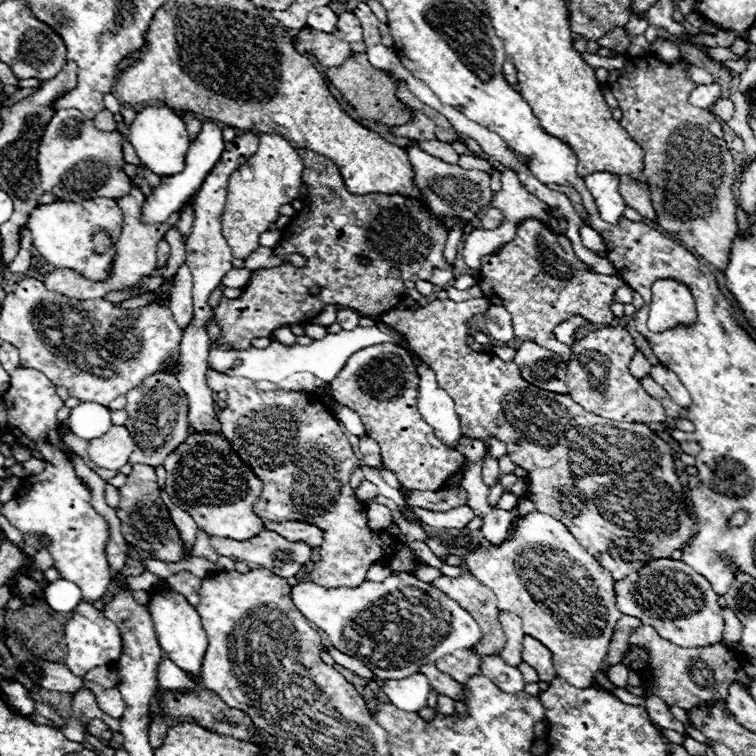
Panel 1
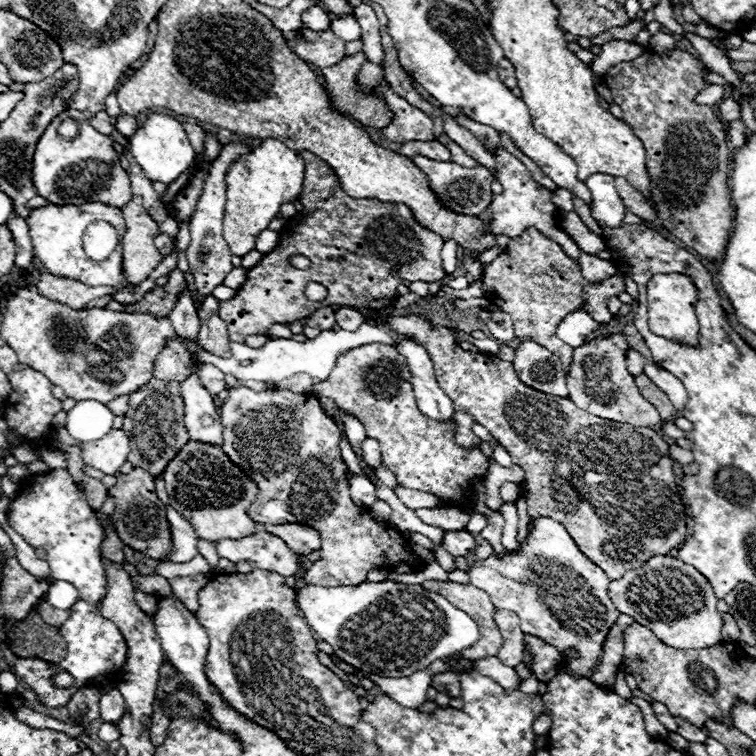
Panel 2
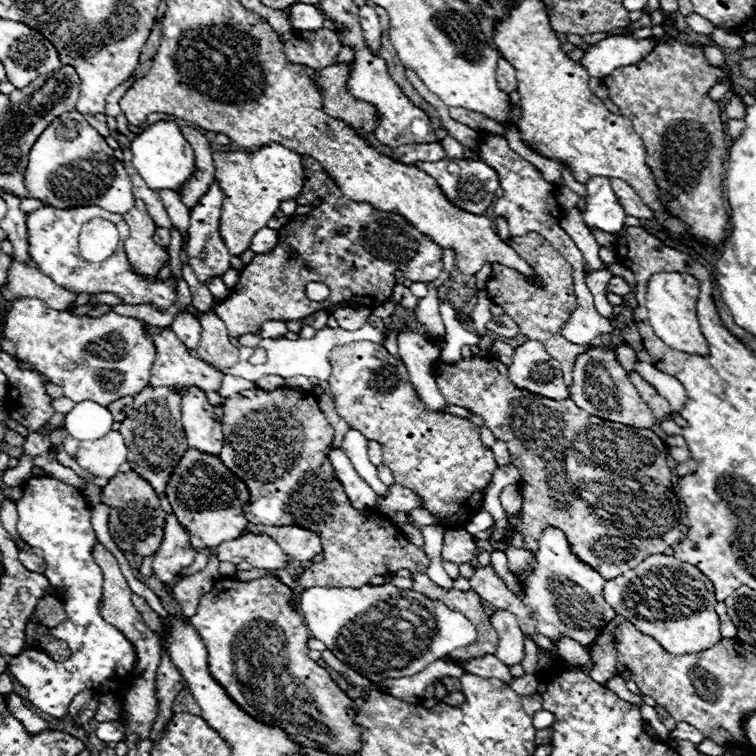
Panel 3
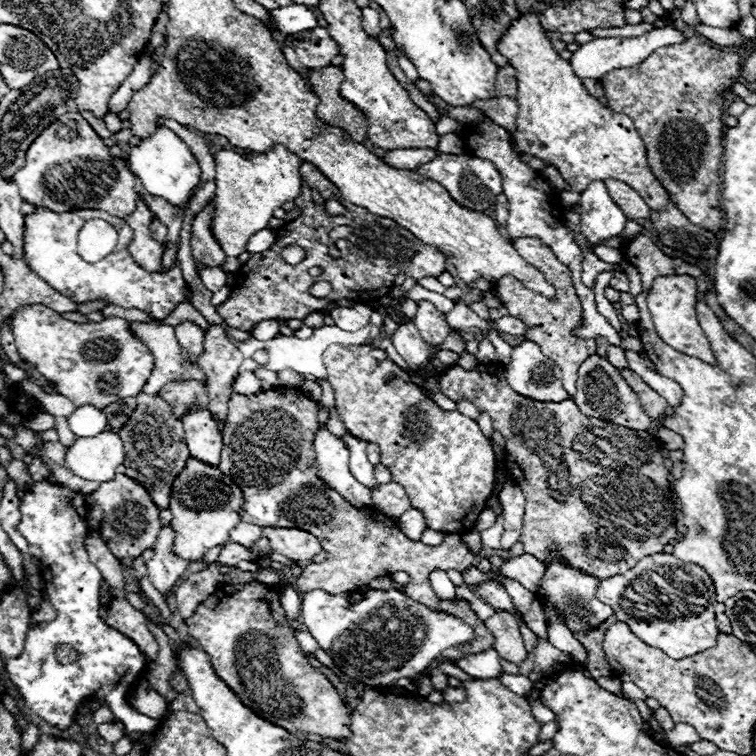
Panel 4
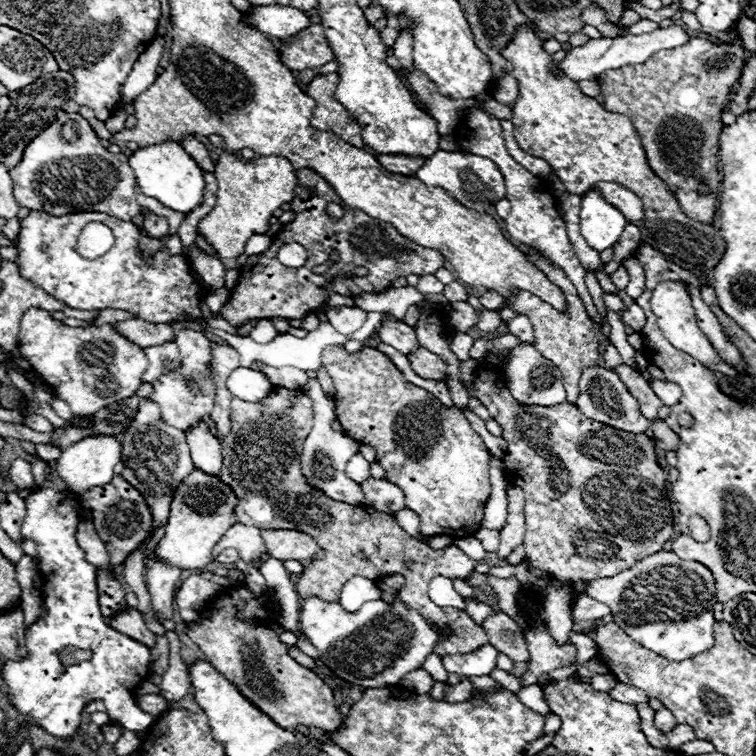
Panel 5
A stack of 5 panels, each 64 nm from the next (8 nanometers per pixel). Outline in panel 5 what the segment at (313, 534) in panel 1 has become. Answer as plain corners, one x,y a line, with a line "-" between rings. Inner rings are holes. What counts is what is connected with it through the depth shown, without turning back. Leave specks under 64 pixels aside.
260,530
264,544
272,558
276,560
308,560
320,548
312,536
297,530

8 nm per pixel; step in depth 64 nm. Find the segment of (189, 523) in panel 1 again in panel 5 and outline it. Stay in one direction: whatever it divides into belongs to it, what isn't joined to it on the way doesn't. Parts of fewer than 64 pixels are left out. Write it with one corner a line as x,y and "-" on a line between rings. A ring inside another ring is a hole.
158,560
148,562
146,572
146,586
148,594
152,598
152,610
158,614
158,620
164,622
166,618
172,618
174,614
174,592
176,582
180,580
180,570
164,566

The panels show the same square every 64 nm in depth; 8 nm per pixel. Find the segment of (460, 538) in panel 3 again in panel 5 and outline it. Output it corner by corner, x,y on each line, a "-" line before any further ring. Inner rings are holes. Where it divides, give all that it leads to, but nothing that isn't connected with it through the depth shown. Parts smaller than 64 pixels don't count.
276,386
264,400
254,404
238,398
232,400
232,430
222,442
220,480
224,480
238,498
238,506
234,508
238,522
260,530
298,530
312,536
316,544
326,550
328,556
320,562
310,562
298,578
296,592
300,598
320,596
322,600
336,602
342,584
350,576
368,576
370,580
376,580
388,574
402,574
406,578
404,590
410,588
412,594
404,596
404,600
412,600
412,610
418,610
426,620
452,630
452,636
436,644
436,654
466,654
488,644
482,626
476,626
466,612
450,606
440,608
428,598
428,584
434,576
466,580
478,562
468,558
454,544
446,550
432,550
404,532
394,516
376,508
362,510
362,506
334,502
304,482
298,452
312,428
312,418
312,400
302,390

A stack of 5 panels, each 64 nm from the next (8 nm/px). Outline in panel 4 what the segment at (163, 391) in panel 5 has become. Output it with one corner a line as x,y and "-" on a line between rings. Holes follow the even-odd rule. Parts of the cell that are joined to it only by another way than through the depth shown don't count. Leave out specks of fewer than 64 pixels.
182,322
174,328
176,332
176,338
180,342
180,348
184,352
184,356
190,360
190,362
198,362
198,356
204,352
204,332
192,324
192,322
-
196,380
168,382
168,384
164,384
164,388
160,388
158,396
172,406
174,416
178,420
184,414
188,414
188,410
194,408
194,406
208,408
208,390
206,390
206,384
196,382

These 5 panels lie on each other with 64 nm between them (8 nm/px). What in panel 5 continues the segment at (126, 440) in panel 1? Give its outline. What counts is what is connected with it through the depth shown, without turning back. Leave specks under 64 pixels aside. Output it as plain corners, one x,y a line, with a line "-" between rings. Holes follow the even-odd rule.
94,436
94,438
84,438
76,444
72,444
70,448
66,448
60,458
56,460
56,474
60,476
60,480
66,484
66,490
74,492
76,496
82,496
84,492
100,486
100,484
108,484
114,476
114,466
116,462
120,462
122,454
120,454
120,444
116,442
116,438
112,436

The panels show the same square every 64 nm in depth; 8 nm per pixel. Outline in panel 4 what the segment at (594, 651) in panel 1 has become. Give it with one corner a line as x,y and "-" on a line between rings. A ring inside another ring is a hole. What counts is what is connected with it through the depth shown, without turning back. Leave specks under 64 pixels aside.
554,562
552,566
546,568
546,576
542,580
542,590
540,590
540,596
544,602
550,602
554,604
554,608
564,616
566,624
570,626
570,630
586,630
586,628
594,628
598,624
602,624
608,616
612,616
612,608
602,604
594,592
598,588
598,578
592,578
588,574
582,574
574,568
568,568
568,566
562,566
560,562
-
480,584
478,586
478,594
482,596
482,600
486,602
486,604
490,604
492,608
496,608
496,610
512,610
514,608
514,604
512,604
512,598
508,596
508,592
502,588
502,586
498,586
498,584

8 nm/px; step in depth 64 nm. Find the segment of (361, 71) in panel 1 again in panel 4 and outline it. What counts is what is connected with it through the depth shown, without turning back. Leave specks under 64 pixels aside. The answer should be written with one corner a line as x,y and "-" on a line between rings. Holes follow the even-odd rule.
338,66
312,70
308,74
310,88
320,100
316,114
318,114
318,120
322,120
324,124
342,128
344,132
350,134
354,142
362,144
366,138
368,122
356,108
352,108
350,102
344,102
344,98
340,96
342,80
344,80
342,68

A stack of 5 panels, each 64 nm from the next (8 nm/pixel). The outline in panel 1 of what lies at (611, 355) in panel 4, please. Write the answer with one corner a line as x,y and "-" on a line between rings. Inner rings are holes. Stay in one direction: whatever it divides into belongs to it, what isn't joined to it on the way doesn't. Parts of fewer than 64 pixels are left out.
636,352
636,356
632,356
632,360
630,360
630,372
632,372
632,376
644,378
644,376
648,376
650,368
652,368
652,364
640,352

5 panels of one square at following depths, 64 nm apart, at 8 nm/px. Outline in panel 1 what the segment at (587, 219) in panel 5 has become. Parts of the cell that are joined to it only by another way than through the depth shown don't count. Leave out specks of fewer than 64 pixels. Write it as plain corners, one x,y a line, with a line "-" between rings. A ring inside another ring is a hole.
594,172
588,174
584,182
594,196
600,218
608,224
618,224
618,218
626,210
626,202
618,194
618,176
610,172

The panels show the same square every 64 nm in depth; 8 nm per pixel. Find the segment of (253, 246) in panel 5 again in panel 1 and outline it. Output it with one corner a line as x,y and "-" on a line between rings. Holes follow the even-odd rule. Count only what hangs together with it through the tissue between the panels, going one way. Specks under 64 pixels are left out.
268,230
268,232
264,232
264,236
260,236
260,246
264,246
264,248
274,248
274,246
278,246
280,236
282,236
280,230
274,230
274,232

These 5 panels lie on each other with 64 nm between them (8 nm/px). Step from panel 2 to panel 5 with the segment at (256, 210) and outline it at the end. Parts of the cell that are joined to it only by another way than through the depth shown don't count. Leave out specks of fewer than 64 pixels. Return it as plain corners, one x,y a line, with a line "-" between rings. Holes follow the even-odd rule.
224,152
215,165
218,190
216,204
198,224
198,232
208,238
220,258
238,258
244,254
244,244
254,234
268,230
272,212
294,198
296,170
284,156
260,156
256,160
242,160

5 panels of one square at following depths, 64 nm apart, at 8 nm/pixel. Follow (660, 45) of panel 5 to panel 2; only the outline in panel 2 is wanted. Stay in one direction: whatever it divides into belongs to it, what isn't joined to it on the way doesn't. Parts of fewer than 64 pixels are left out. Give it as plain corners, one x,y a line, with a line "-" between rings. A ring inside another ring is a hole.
612,40
600,46
600,54
594,54
594,60
590,64
590,70
594,76
604,76
610,68
614,68
620,62
630,62
638,56
642,56
646,52
646,48
642,48
636,42
624,42
624,40

